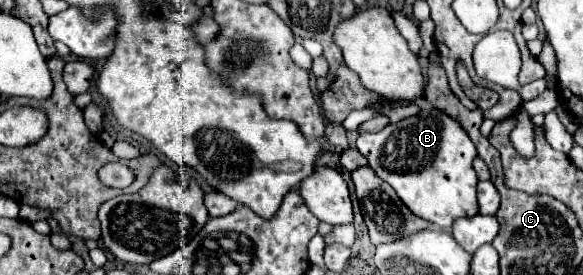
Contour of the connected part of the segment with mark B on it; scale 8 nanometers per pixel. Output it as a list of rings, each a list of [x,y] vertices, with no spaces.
[[[433,109],[417,117],[391,123],[377,133],[361,133],[357,149],[367,157],[369,167],[387,181],[399,199],[421,219],[449,229],[457,217],[479,213],[475,187],[477,175],[471,167],[477,151],[459,123],[449,115]]]

